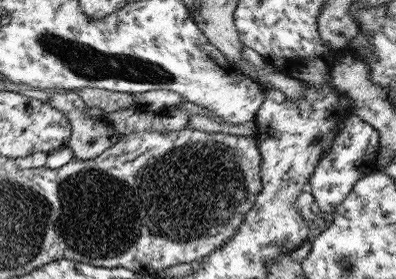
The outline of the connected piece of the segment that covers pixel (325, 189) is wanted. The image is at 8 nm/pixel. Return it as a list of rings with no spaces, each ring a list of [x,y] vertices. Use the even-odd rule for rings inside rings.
[[[356,115],[343,120],[339,124],[339,128],[340,132],[335,136],[332,146],[322,153],[322,159],[318,161],[307,186],[322,215],[336,210],[336,206],[344,201],[360,179],[378,170],[380,135],[377,129]]]

